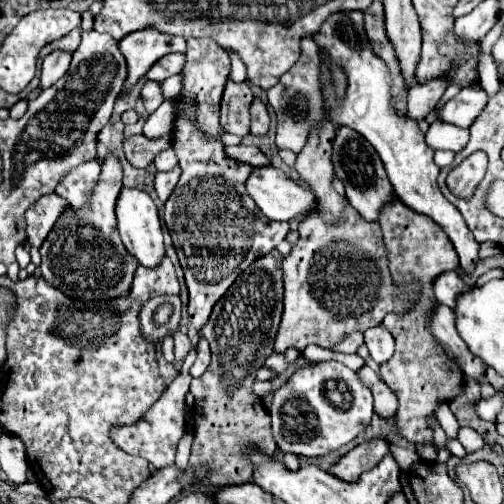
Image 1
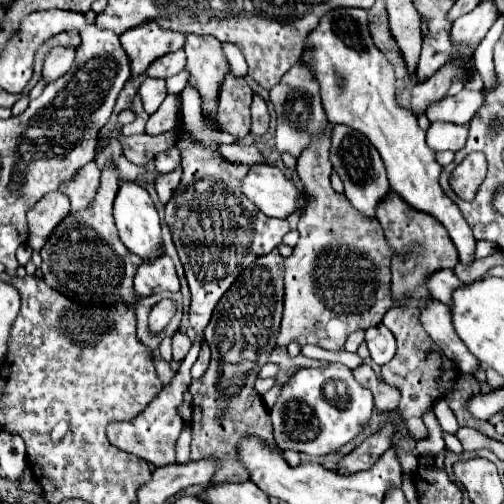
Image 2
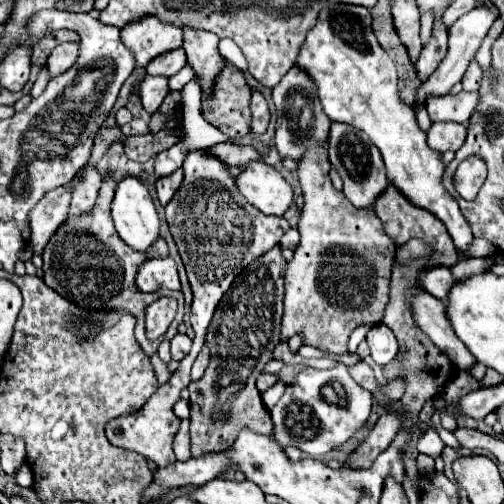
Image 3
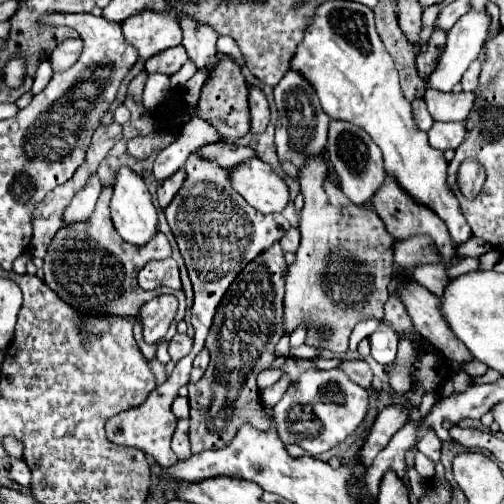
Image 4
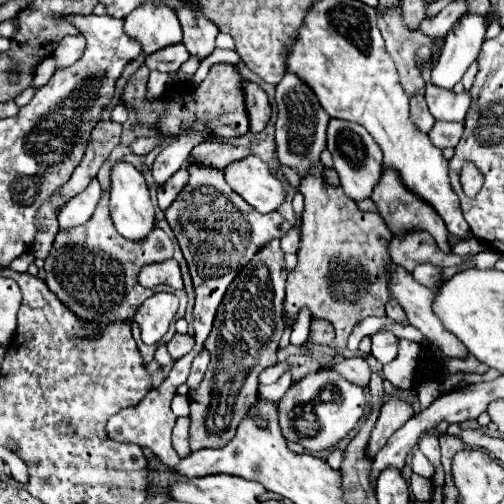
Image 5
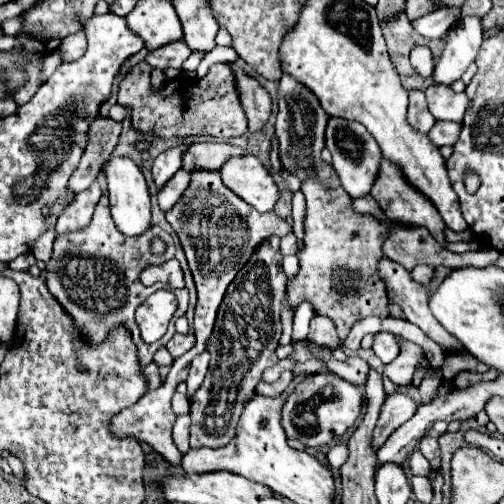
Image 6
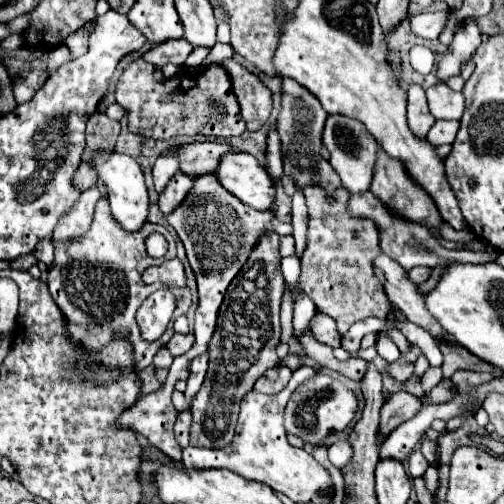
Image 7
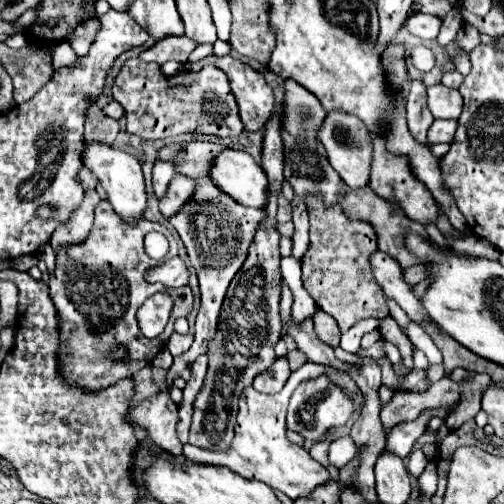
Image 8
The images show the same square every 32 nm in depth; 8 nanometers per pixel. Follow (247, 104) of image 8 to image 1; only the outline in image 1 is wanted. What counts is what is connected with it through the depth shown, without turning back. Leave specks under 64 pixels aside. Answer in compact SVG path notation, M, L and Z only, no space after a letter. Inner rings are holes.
M254 100L252 102L252 106L250 106L250 118L252 118L250 134L264 136L268 132L268 126L270 126L270 116L268 116L266 106L260 100Z

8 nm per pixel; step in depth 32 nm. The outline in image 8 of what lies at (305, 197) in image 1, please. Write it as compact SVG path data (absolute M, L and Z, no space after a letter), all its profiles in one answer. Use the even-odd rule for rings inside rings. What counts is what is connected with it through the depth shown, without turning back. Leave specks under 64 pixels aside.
M226 148L220 156L216 156L216 164L212 166L210 176L212 176L212 180L216 180L216 184L220 184L220 188L224 188L224 192L228 192L234 200L240 200L240 204L244 204L244 206L264 208L268 204L266 172L250 154L246 154L242 150Z

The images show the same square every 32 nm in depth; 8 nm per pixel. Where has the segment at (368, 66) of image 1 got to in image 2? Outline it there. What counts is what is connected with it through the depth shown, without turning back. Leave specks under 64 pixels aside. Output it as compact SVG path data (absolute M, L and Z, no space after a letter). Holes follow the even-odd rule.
M338 8L332 10L330 16L324 16L324 20L320 20L316 32L310 32L308 40L312 42L312 50L304 52L304 60L314 68L316 78L320 82L320 92L322 92L322 104L326 110L326 116L332 124L346 124L358 132L362 132L370 144L380 152L384 164L386 164L386 172L388 172L388 180L392 190L414 210L426 212L432 218L436 218L448 232L448 236L452 238L460 262L464 266L470 266L476 256L476 240L472 236L472 230L468 228L466 220L462 218L462 214L458 212L456 204L452 204L448 200L448 196L444 196L440 184L438 184L438 176L442 172L442 166L436 162L434 158L434 150L428 148L426 140L424 140L424 130L420 130L416 116L412 116L412 112L400 108L396 104L394 98L394 70L390 66L390 62L384 58L384 54L374 46L374 40L368 32L368 18L366 18L366 10L362 8Z

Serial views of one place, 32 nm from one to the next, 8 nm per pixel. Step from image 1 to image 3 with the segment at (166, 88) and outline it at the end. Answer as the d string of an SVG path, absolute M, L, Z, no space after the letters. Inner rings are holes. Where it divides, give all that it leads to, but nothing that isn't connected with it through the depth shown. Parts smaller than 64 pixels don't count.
M184 66L176 76L168 78L168 88L170 92L180 92L190 80L192 80L192 72L188 72L188 66Z

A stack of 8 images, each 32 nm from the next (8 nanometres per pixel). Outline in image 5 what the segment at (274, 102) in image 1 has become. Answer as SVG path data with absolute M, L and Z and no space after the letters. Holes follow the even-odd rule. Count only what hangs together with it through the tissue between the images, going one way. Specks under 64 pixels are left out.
M286 72L280 84L276 86L276 106L278 106L278 122L276 122L276 154L280 164L292 166L300 176L312 168L312 164L320 162L320 154L326 142L326 128L330 116L320 108L316 94L308 84L304 84L296 74Z

